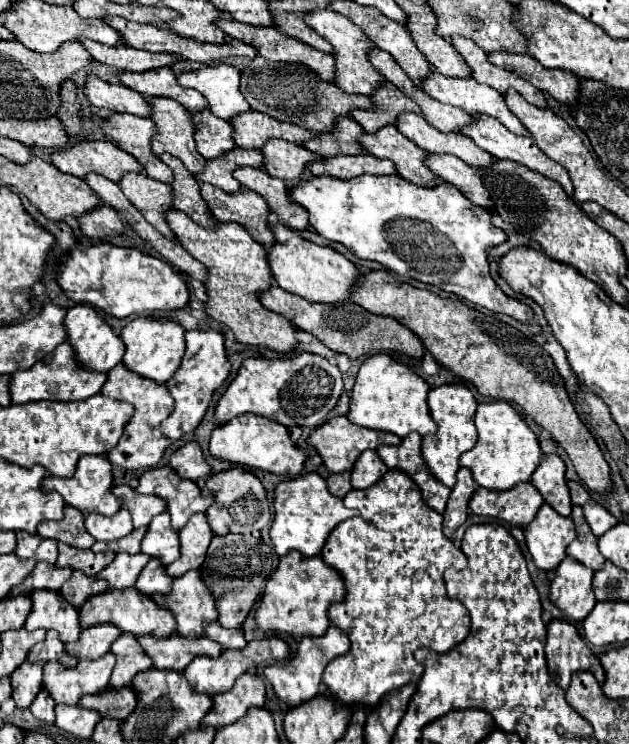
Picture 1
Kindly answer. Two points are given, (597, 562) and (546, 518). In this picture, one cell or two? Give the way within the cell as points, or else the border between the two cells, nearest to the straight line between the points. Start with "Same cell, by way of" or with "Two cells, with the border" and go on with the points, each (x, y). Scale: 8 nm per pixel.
Two cells, with the border (566, 556), (566, 550), (568, 549), (568, 546), (575, 540), (576, 537), (575, 524), (573, 519), (571, 519), (571, 516)

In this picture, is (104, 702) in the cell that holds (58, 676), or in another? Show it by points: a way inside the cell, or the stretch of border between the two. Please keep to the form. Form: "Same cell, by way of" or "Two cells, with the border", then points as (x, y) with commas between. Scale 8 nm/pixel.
Two cells, with the border (78, 705), (78, 702), (80, 701), (81, 697), (97, 696), (99, 693), (105, 692), (105, 689), (108, 688)

